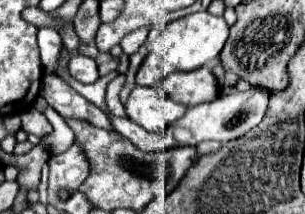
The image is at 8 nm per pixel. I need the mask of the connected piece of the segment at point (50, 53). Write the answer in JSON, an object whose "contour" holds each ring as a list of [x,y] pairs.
{"contour":[[[40,27],[38,29],[38,45],[40,45],[40,57],[46,73],[56,73],[56,61],[58,53],[62,49],[62,39],[56,29],[52,27]]]}

